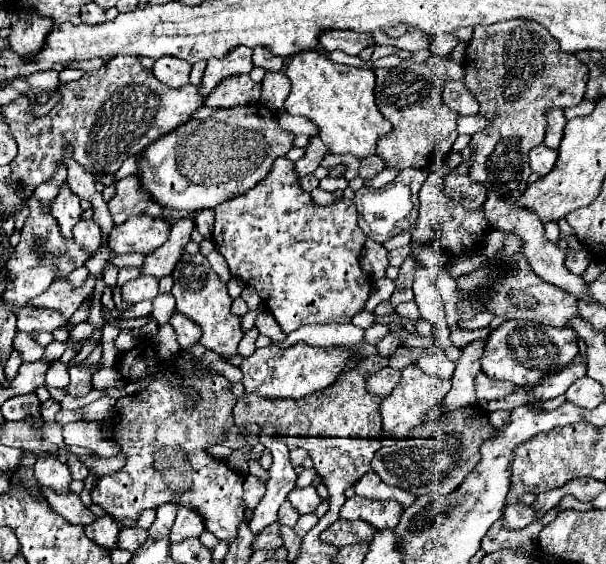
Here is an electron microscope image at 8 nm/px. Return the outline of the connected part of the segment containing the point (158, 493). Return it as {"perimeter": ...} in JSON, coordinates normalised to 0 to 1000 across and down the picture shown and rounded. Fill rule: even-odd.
{"perimeter":[[[239,603],[200,628],[193,660],[206,677],[233,681],[233,691],[196,706],[190,716],[190,745],[183,745],[186,780],[196,787],[210,819],[196,837],[177,840],[160,855],[153,890],[186,918],[203,922],[206,933],[219,933],[229,908],[239,901],[259,901],[272,890],[312,897],[338,915],[342,940],[361,957],[381,961],[408,904],[401,890],[404,848],[375,830],[368,816],[348,809],[345,791],[368,787],[371,766],[384,755],[384,720],[391,706],[378,688],[381,677],[368,663],[348,652],[335,656],[335,645],[309,621],[299,621],[299,635],[302,642],[318,642],[318,667],[299,667],[299,652],[289,649],[289,638],[282,645],[282,635],[262,635],[252,613],[246,649],[246,613]],[[276,670],[328,699],[292,695]],[[305,713],[318,713],[318,723],[305,723]]]}

